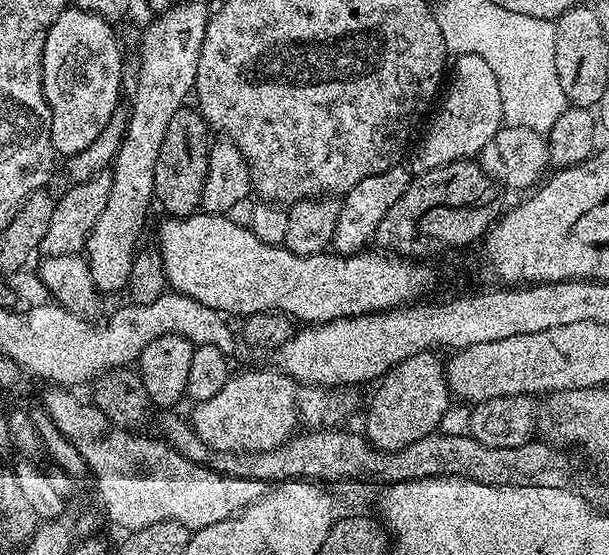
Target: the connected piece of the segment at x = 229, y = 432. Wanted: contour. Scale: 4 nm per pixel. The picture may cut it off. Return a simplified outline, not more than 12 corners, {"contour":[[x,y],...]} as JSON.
{"contour":[[232,373],[189,421],[214,450],[272,450],[296,433],[300,383]]}

